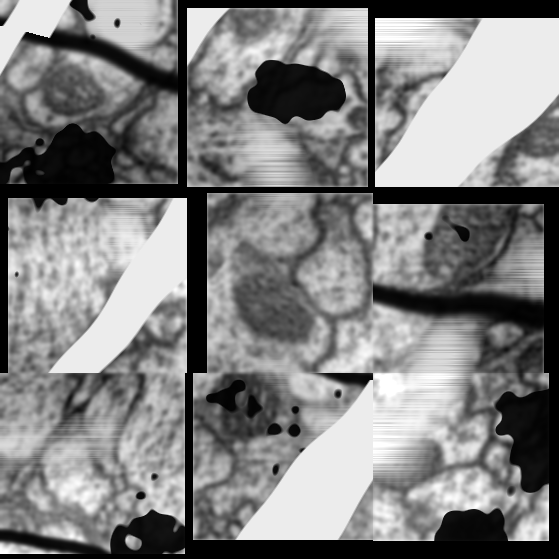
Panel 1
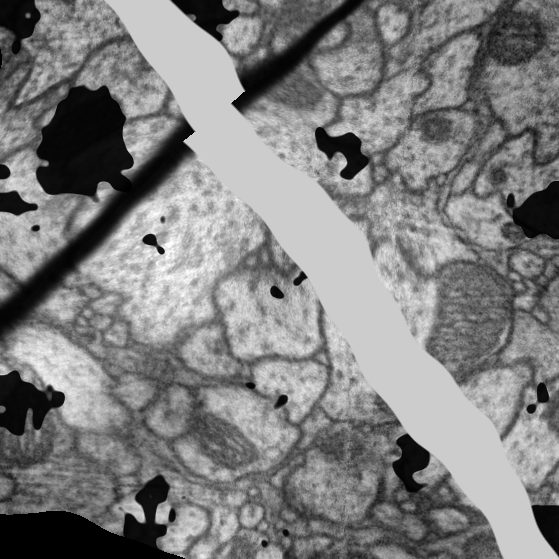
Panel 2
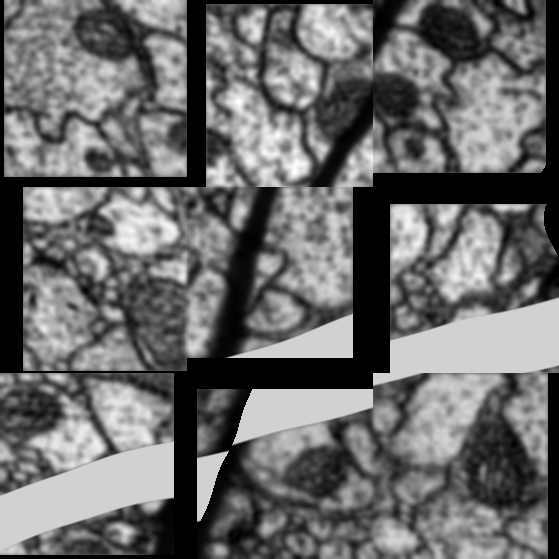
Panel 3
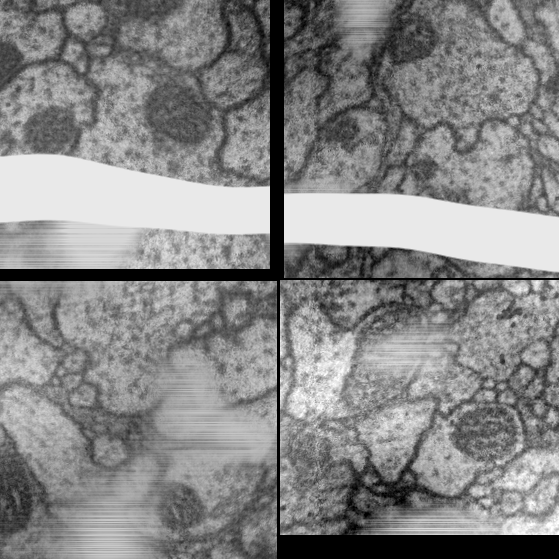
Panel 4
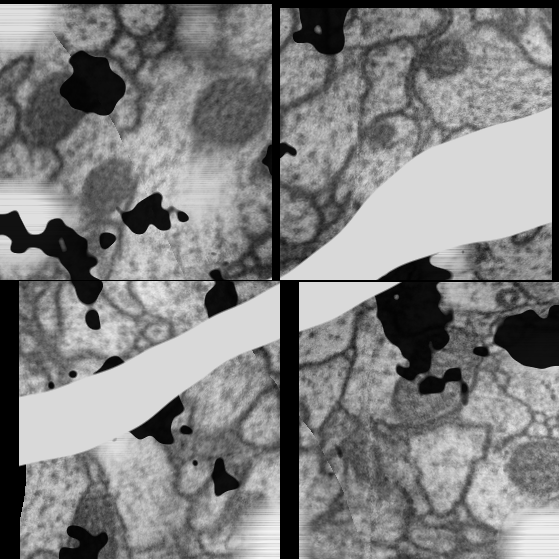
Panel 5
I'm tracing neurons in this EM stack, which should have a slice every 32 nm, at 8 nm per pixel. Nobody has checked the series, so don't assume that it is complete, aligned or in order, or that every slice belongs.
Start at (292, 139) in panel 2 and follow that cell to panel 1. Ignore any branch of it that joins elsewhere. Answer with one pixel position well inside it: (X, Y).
(48, 241)

